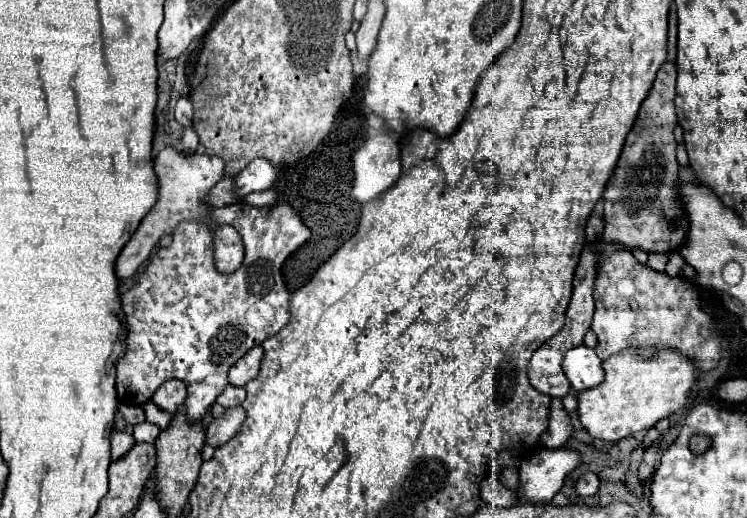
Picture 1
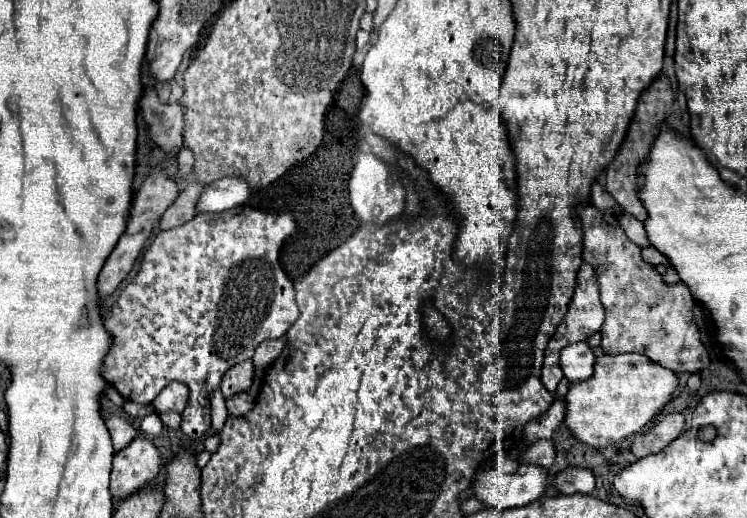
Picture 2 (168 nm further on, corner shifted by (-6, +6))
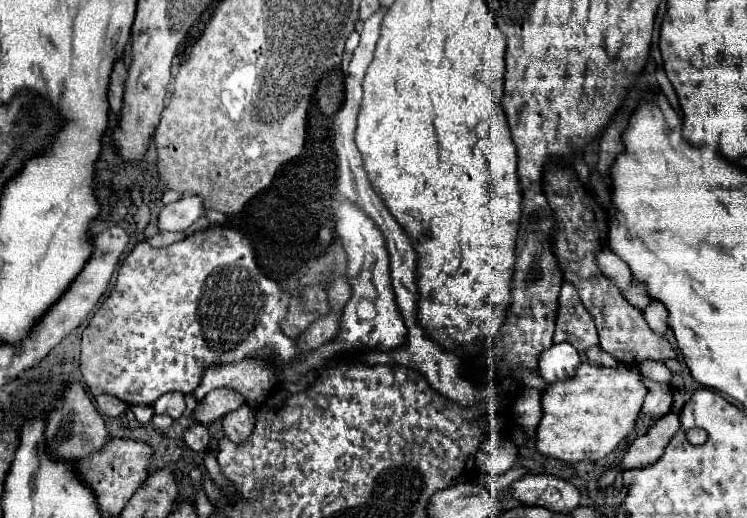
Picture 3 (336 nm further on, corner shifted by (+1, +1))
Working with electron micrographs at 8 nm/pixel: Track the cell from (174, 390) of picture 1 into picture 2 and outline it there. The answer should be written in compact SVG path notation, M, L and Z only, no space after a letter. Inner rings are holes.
M174 381L174 383L168 383L160 393L158 397L152 401L152 405L156 407L158 413L162 411L176 411L176 413L182 413L184 407L188 403L188 387L180 381Z

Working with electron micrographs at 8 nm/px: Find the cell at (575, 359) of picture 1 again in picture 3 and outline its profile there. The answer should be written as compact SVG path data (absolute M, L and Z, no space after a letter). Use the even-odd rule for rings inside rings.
M567 342L553 344L551 348L547 348L547 352L541 352L537 374L547 384L553 384L557 380L565 380L565 378L573 376L579 362L581 362L579 354L571 344L567 344Z

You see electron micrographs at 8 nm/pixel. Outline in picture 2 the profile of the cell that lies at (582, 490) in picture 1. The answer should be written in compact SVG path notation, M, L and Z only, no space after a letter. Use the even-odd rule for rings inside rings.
M570 467L562 471L556 477L556 487L562 495L572 495L572 493L592 493L596 487L596 477L590 469L580 469L580 467Z

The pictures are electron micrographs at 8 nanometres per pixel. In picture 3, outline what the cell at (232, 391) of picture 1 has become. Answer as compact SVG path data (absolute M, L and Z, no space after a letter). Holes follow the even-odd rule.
M247 404L243 408L239 408L239 410L229 412L223 418L223 430L225 430L227 438L231 438L231 442L235 442L235 444L247 442L253 428L255 428L255 412Z

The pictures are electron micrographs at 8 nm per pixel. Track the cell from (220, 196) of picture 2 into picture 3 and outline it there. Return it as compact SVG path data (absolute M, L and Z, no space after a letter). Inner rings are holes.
M185 196L161 210L157 228L159 232L185 232L197 218L201 218L203 210L205 206L201 196Z

